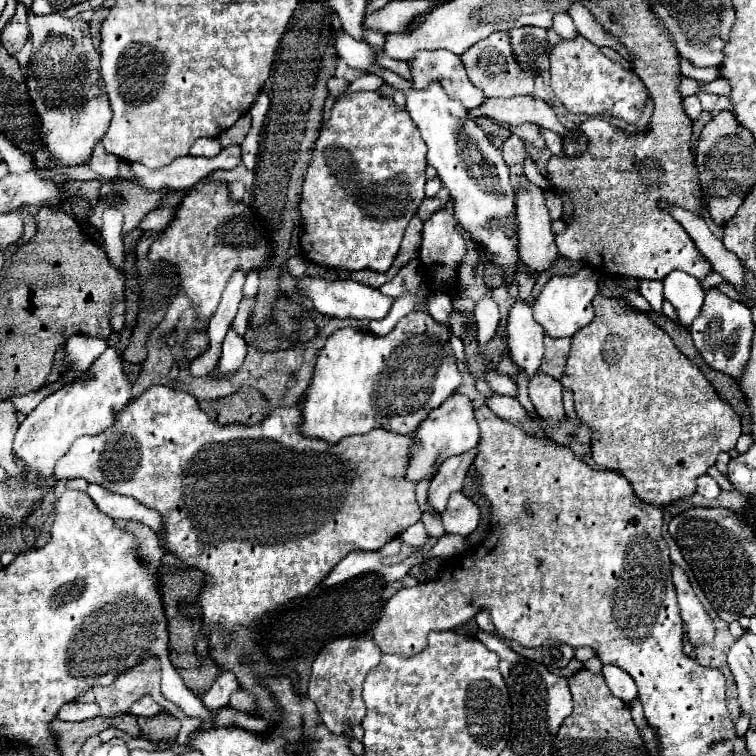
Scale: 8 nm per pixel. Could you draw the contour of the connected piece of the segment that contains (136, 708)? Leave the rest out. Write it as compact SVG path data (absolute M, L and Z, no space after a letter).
M142 697L140 701L136 701L132 705L130 713L136 715L136 717L154 717L154 715L162 713L162 707L152 697Z

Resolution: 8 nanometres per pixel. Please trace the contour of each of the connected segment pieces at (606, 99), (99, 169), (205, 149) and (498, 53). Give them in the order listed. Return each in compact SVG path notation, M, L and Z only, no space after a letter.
M578 35L574 41L564 39L550 49L550 87L570 113L612 115L624 121L638 121L642 107L648 101L648 91L642 79L620 63L610 61L588 39Z
M98 143L98 145L92 149L90 159L86 161L86 165L88 165L92 171L96 171L102 179L106 179L106 181L110 181L110 179L116 177L120 163L122 163L120 159L116 159L114 155L108 155L108 153L104 151L102 143Z
M204 137L204 139L198 139L192 149L190 149L190 155L192 157L216 157L220 153L220 143L218 139L210 139L210 137Z
M492 33L484 41L478 41L476 45L472 45L472 49L464 51L460 55L460 59L468 71L468 79L480 91L484 91L486 97L516 97L516 95L530 95L532 97L534 95L532 75L516 63L508 33Z

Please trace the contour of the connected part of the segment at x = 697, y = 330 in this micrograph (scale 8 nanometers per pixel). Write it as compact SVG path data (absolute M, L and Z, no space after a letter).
M710 289L706 293L704 299L704 307L700 311L700 315L694 319L694 323L690 325L690 335L692 341L696 345L696 349L700 351L700 355L704 357L706 365L728 373L730 377L740 377L748 355L750 355L750 345L752 345L752 333L754 333L754 323L750 317L750 309L734 299L728 299L724 293L720 293L718 289Z

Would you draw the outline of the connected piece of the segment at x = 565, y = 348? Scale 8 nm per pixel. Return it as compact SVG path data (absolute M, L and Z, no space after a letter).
M548 335L544 336L544 357L540 371L546 375L552 375L558 379L564 373L566 357L570 351L571 338L554 339Z

